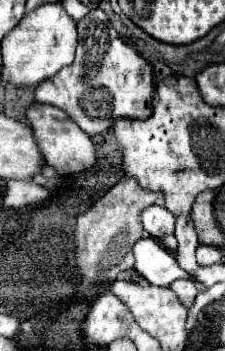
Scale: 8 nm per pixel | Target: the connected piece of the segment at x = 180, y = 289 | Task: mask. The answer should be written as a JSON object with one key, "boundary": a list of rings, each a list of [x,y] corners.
{"boundary":[[[177,279],[171,283],[170,288],[177,294],[180,302],[191,310],[198,294],[195,283],[191,279]]]}

